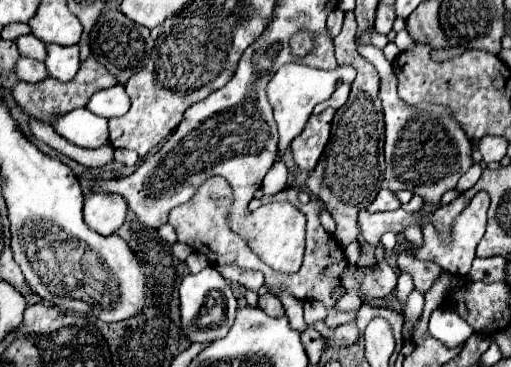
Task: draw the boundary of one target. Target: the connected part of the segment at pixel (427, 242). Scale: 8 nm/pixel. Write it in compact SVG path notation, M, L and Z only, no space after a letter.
M480 191L472 198L472 202L466 206L466 210L462 210L462 214L454 220L452 224L452 230L450 230L450 242L446 244L440 236L438 230L434 230L434 226L426 220L424 226L422 226L422 232L424 232L424 246L422 248L412 248L414 256L422 258L422 260L434 260L442 270L448 270L452 274L458 274L458 276L466 276L470 266L472 266L472 260L474 260L474 252L476 252L476 246L480 242L480 238L484 236L484 230L487 226L487 211L490 204L490 198L485 191Z

